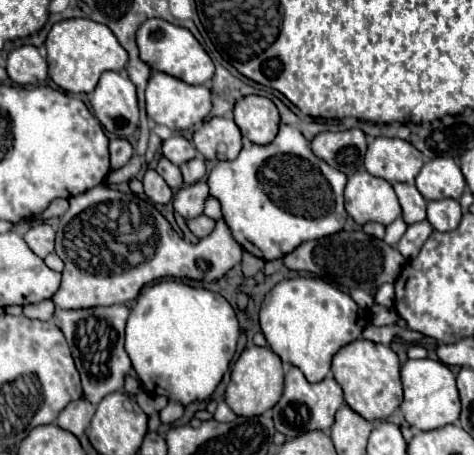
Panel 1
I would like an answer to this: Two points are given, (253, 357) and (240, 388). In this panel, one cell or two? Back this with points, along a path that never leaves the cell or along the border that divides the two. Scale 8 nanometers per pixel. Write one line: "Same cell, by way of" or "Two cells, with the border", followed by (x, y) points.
Same cell, by way of (242, 388)

